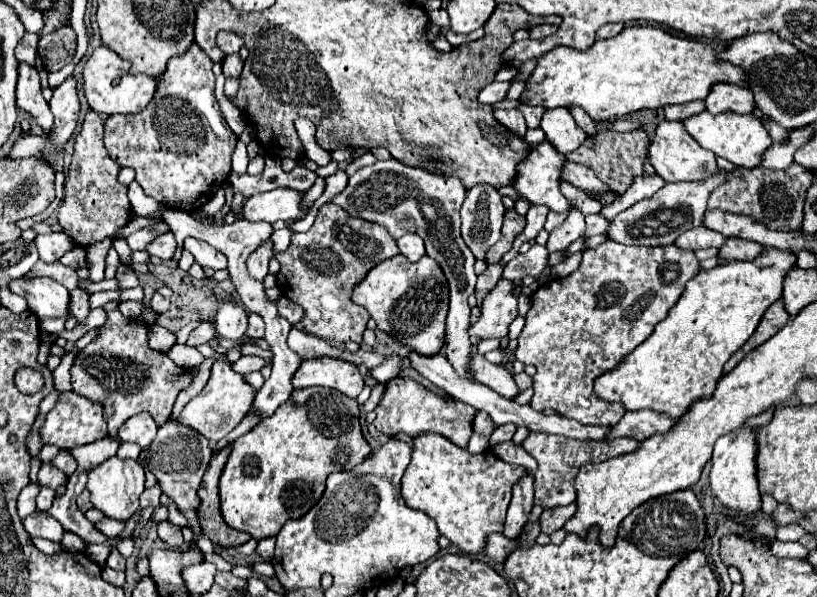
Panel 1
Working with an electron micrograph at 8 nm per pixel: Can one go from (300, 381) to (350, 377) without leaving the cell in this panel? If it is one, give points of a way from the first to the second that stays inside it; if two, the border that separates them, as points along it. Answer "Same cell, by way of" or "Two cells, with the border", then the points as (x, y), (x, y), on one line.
Same cell, by way of (325, 379)

